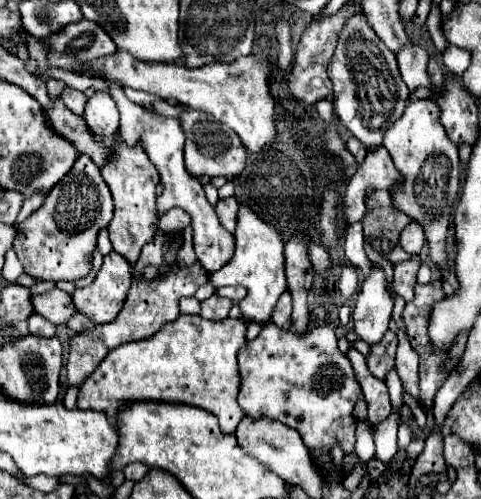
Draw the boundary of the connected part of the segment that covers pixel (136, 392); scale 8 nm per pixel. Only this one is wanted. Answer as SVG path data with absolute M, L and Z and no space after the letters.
M181 314L175 322L161 328L153 338L141 340L141 342L127 342L125 346L111 350L107 358L97 366L97 370L79 388L77 408L103 412L115 424L119 412L127 404L135 404L135 402L187 404L187 406L197 406L215 414L219 418L221 432L233 434L237 428L237 422L243 418L243 410L239 410L239 404L237 404L237 394L239 394L237 350L245 344L245 328L247 324L241 318L237 320L225 318L221 322L213 322L201 316Z

